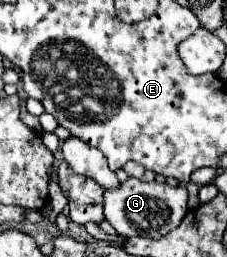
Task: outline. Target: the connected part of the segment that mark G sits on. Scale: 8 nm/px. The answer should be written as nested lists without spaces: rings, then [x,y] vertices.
[[[129,178],[119,188],[105,190],[105,218],[121,236],[161,238],[175,230],[187,214],[187,190],[183,186],[167,186],[159,182],[141,182]]]

